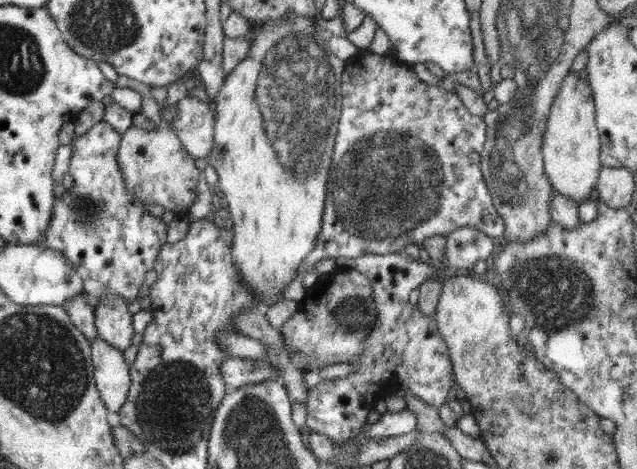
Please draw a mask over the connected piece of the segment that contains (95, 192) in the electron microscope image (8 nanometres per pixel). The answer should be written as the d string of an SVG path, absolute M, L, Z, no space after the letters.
M104 121L95 124L85 134L74 137L68 170L74 185L66 190L61 198L55 198L44 241L36 245L64 254L74 266L75 272L83 279L84 292L87 294L98 299L105 295L119 295L131 302L137 298L137 292L147 272L154 269L155 259L161 247L167 243L168 226L161 218L153 217L147 206L129 195L116 157L119 144L121 135Z

